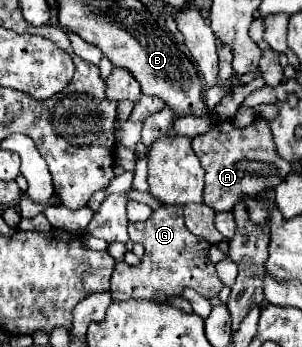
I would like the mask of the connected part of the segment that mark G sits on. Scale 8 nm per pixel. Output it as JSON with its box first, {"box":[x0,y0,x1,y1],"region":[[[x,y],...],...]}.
{"box":[111,205,223,303],"region":[[[161,205],[147,221],[131,223],[129,237],[145,247],[145,255],[139,265],[127,265],[125,261],[115,263],[111,273],[113,299],[153,299],[167,303],[169,297],[179,297],[185,289],[193,289],[205,299],[213,299],[221,291],[223,285],[215,273],[215,265],[211,265],[207,257],[209,243],[187,231],[181,207]]]}

